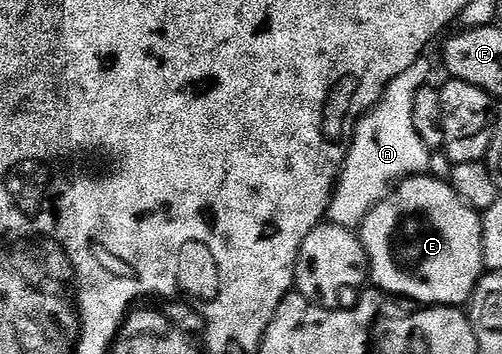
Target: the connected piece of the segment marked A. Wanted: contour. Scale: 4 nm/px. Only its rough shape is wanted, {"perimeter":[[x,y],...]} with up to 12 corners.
{"perimeter":[[417,59],[354,127],[329,222],[361,228],[432,153],[412,126]]}

